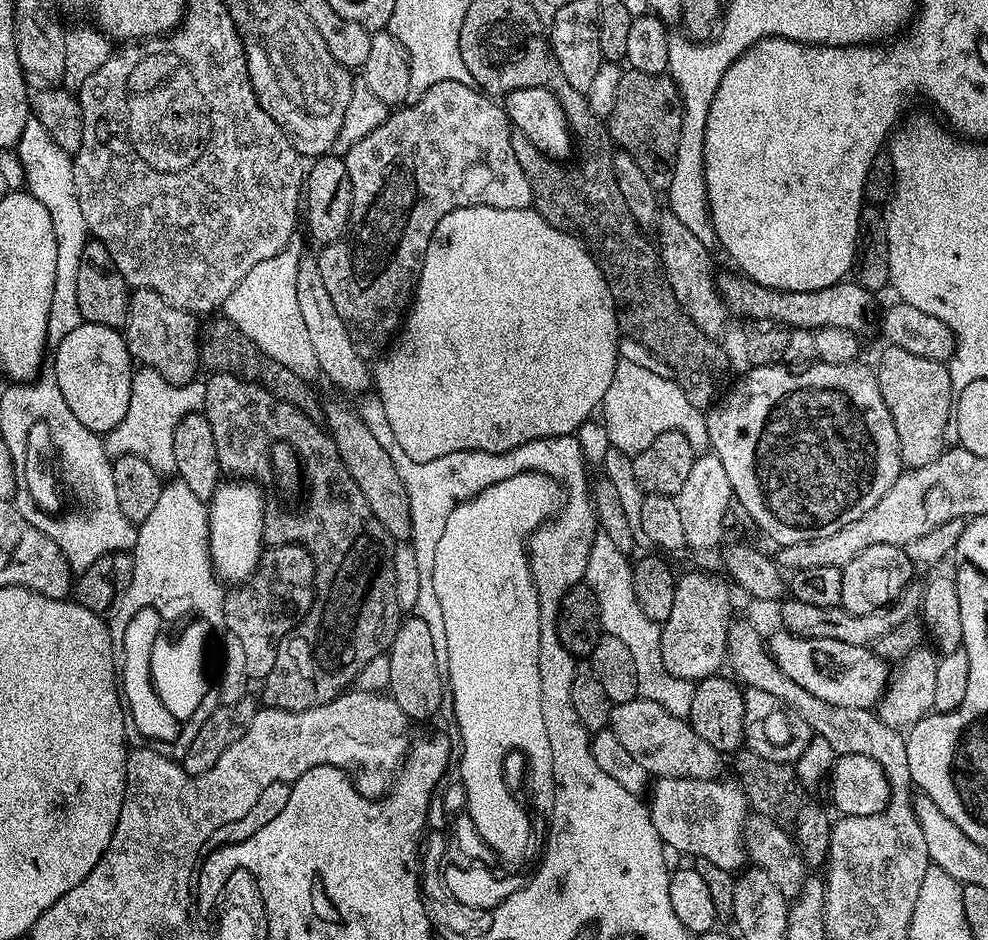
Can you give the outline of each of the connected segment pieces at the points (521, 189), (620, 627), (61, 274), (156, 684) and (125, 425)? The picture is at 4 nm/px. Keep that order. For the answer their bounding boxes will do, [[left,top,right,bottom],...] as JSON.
[[318,80,533,353],[584,531,694,718],[14,118,90,344],[149,624,222,738],[102,367,206,478]]

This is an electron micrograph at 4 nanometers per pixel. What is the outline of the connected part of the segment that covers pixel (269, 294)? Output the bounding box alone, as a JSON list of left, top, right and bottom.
[222,238,321,382]

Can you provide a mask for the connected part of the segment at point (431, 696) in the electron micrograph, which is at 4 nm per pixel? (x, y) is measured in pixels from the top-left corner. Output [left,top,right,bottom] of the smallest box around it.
[386,614,446,721]

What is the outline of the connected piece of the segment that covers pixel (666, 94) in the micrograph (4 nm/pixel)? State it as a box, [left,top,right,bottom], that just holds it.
[606,71,684,190]

